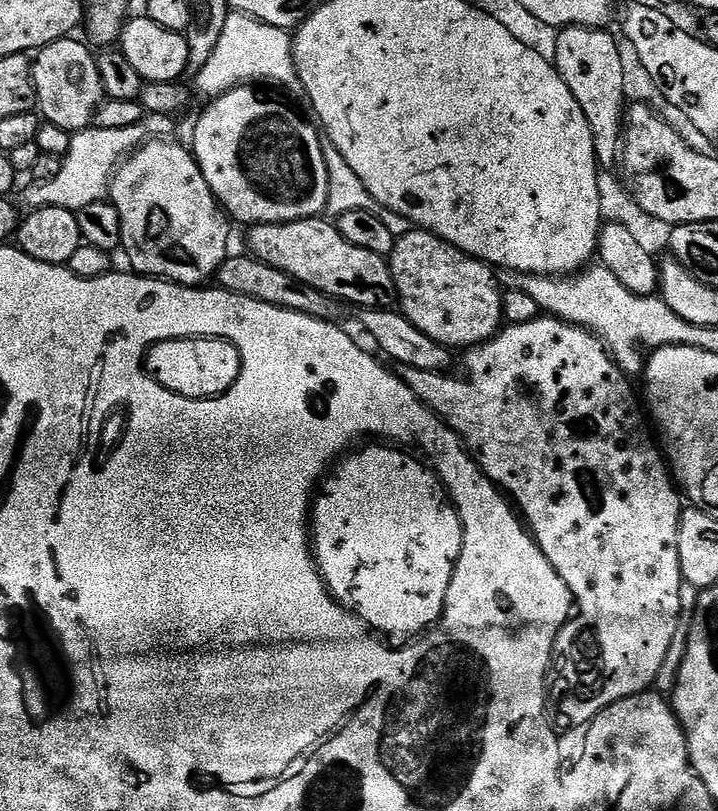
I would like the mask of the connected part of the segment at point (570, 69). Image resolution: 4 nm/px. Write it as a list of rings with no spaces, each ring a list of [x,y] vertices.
[[[572,25],[569,28],[559,29],[556,36],[556,56],[554,63],[562,82],[570,86],[570,94],[582,106],[582,114],[586,114],[586,122],[590,122],[592,137],[596,143],[596,159],[601,165],[617,163],[618,149],[622,144],[622,125],[626,115],[624,104],[624,56],[616,45],[614,37],[604,28],[584,28]]]

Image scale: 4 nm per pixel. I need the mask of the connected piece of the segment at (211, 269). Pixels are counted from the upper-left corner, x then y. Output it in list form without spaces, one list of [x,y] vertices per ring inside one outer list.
[[[149,139],[140,145],[112,174],[110,202],[118,210],[122,222],[122,252],[132,263],[131,271],[149,278],[170,280],[188,288],[204,286],[215,277],[222,262],[228,259],[229,217],[210,190],[196,157],[187,147],[172,140]]]

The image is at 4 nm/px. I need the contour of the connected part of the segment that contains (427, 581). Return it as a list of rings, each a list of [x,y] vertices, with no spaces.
[[[396,446],[380,447],[384,448],[357,447],[355,450],[349,451],[343,458],[337,459],[331,471],[323,477],[310,509],[310,551],[312,559],[316,562],[316,567],[324,577],[324,584],[340,605],[348,609],[357,621],[365,620],[370,627],[377,628],[378,631],[385,632],[386,635],[393,636],[396,640],[404,640],[407,636],[416,638],[427,633],[444,613],[446,594],[450,590],[452,575],[464,545],[464,527],[459,514],[456,513],[456,505],[452,503],[439,476],[423,459]]]

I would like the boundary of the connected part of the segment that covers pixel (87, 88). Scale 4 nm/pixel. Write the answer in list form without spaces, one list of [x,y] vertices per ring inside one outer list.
[[[65,38],[39,49],[32,60],[32,85],[36,88],[39,115],[47,123],[71,133],[89,127],[106,99],[97,57],[85,44],[79,44],[76,38]]]

